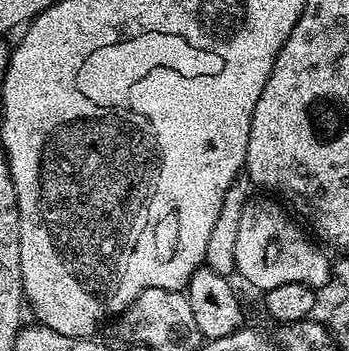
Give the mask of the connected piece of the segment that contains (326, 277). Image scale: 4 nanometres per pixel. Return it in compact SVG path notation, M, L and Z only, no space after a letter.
M254 198L244 206L236 237L234 267L237 275L242 275L252 287L259 290L288 286L288 282L300 282L309 288L321 290L332 280L331 257L326 257L313 244L315 241L290 221L291 213L281 203L270 200Z

